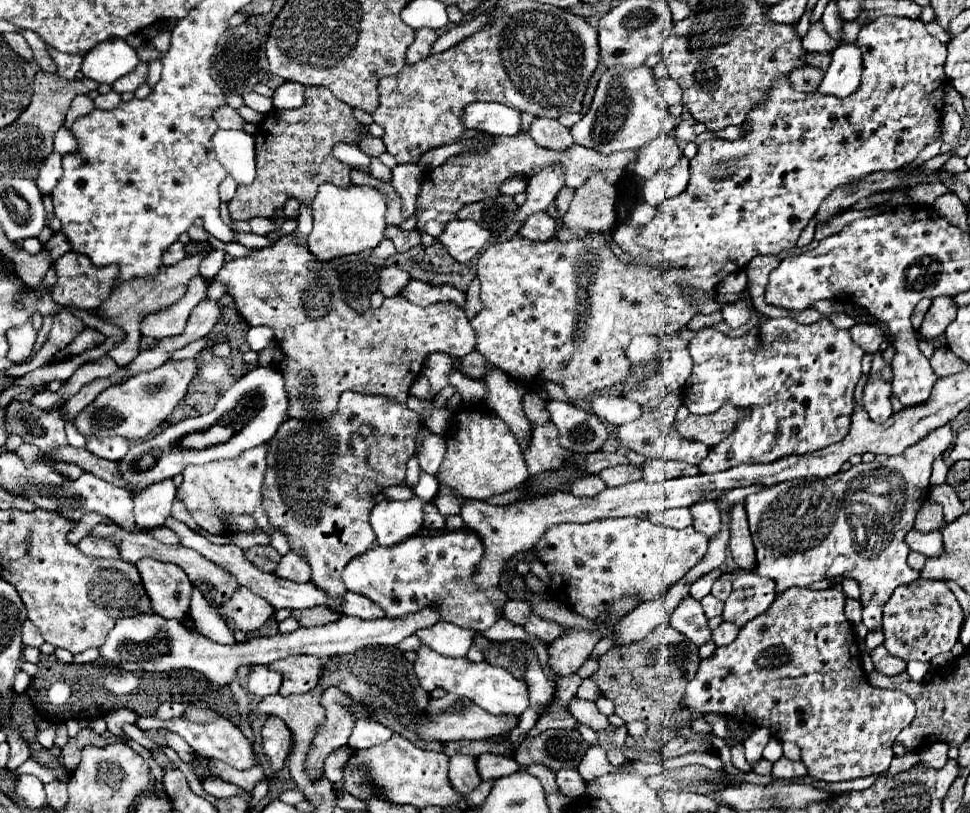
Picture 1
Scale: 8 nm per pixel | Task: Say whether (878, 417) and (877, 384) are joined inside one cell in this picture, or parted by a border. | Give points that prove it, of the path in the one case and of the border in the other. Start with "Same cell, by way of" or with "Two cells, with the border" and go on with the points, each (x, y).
Same cell, by way of (879, 407)

